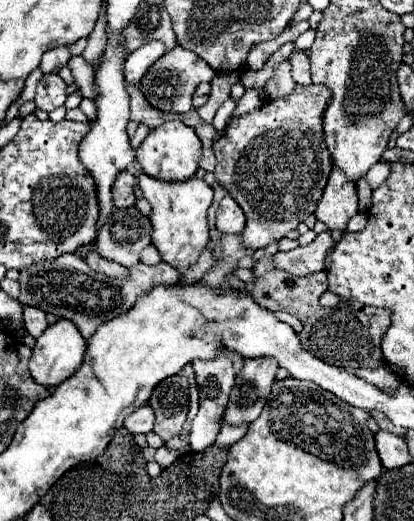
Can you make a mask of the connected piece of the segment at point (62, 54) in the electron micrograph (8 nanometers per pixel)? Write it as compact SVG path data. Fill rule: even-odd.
M59 46L59 48L53 48L49 52L45 52L43 60L41 60L41 70L43 74L49 74L49 72L59 72L71 58L73 54L69 52L69 46Z

